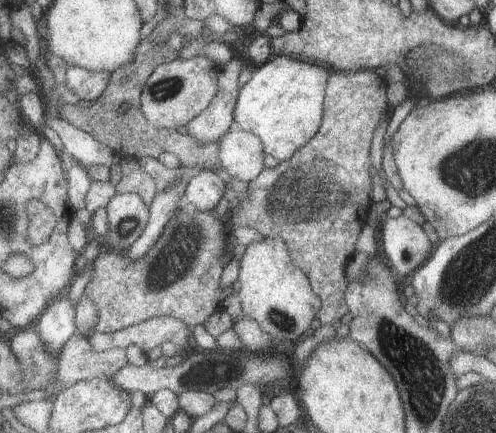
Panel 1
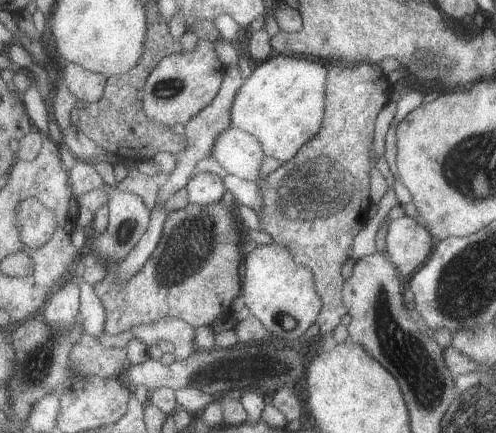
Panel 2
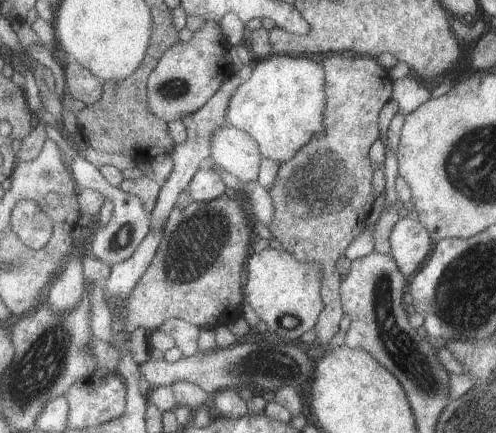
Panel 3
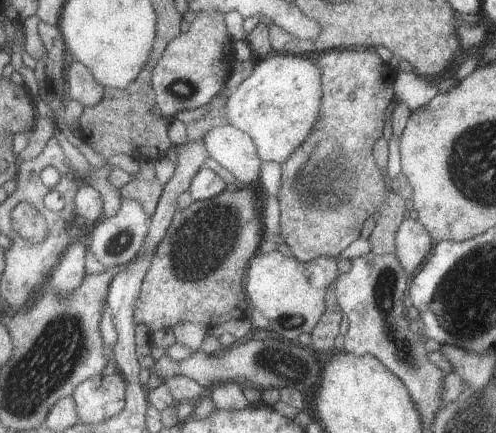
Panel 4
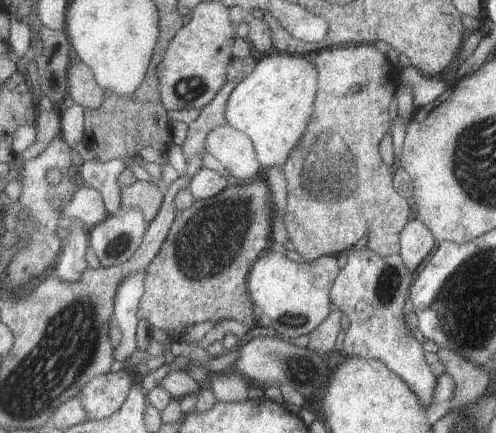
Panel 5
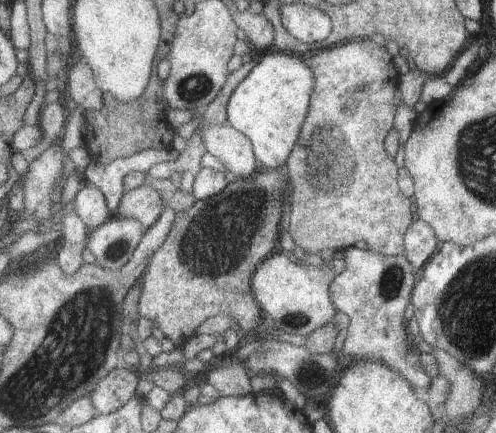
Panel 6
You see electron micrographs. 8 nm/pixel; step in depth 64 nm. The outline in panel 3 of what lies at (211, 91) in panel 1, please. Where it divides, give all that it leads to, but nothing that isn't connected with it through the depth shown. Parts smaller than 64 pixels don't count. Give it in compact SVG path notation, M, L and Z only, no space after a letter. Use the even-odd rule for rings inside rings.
M203 22L187 44L179 40L165 50L147 80L149 112L165 122L183 120L185 116L195 114L219 90L231 72L231 66L225 62L227 46L223 26L219 26L219 22Z

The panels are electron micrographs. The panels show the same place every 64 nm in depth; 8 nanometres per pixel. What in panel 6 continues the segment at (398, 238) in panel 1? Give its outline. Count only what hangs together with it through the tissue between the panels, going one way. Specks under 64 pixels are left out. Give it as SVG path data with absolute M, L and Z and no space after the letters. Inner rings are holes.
M417 220L417 222L409 224L409 228L403 236L403 252L405 252L403 256L409 260L409 264L413 266L415 272L431 256L437 242L439 240L427 222Z

